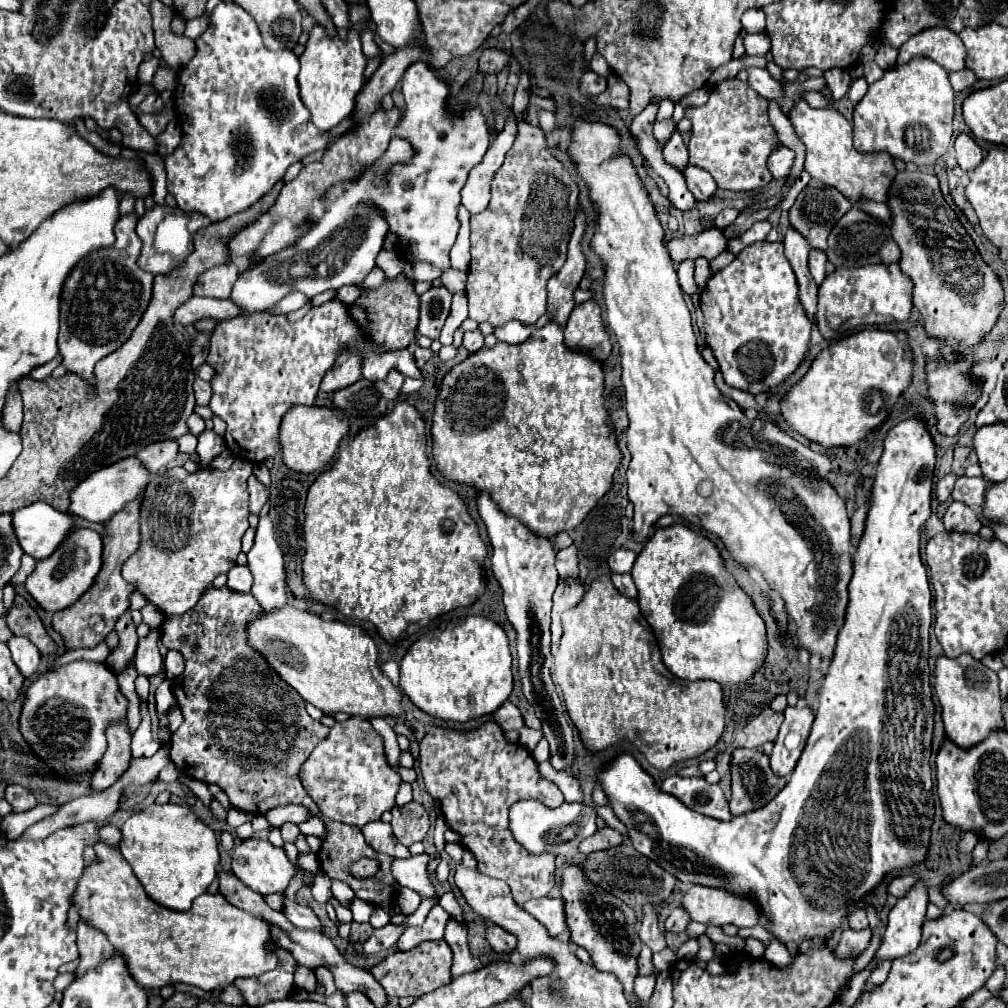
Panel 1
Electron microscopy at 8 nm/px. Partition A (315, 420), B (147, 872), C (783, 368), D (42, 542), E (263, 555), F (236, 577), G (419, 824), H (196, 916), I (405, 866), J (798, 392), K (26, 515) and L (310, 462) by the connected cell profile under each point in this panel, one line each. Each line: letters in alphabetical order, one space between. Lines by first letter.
A L
B
C
D K
E
F
G
H
I
J

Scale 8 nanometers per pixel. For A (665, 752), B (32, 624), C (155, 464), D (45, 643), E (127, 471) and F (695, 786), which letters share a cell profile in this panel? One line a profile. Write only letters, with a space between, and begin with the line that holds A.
A
B D
C
E
F

